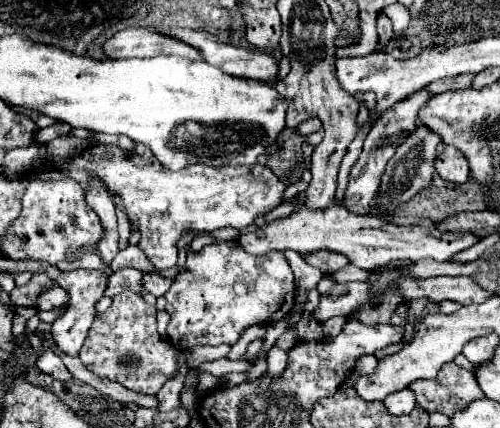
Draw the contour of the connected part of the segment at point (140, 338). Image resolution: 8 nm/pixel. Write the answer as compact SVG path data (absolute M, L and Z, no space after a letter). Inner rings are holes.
M124 291L112 299L108 311L96 315L80 351L80 359L102 379L108 377L130 391L156 395L166 379L176 373L176 353L174 345L164 343L156 331L156 307L148 305L140 293Z

